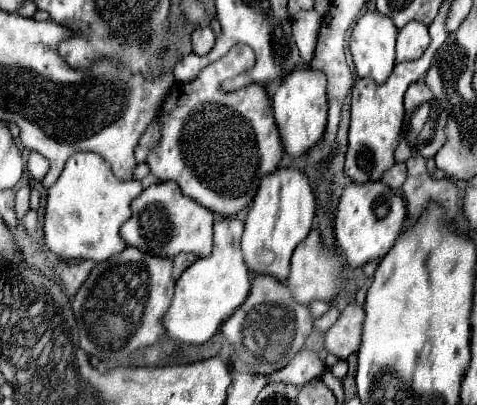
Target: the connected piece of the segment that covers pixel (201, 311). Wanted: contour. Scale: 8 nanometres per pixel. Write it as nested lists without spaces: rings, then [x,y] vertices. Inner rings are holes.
[[[223,218],[215,222],[215,246],[213,254],[207,258],[197,258],[185,274],[177,280],[173,304],[163,318],[167,328],[167,336],[187,344],[203,344],[207,342],[219,326],[245,302],[251,282],[249,270],[241,256],[241,234],[243,234],[243,220],[239,218]]]

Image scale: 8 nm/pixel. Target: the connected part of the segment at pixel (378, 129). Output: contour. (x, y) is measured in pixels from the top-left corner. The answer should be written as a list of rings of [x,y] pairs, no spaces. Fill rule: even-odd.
[[[427,50],[423,58],[395,64],[385,84],[375,84],[371,78],[357,78],[351,92],[351,128],[349,128],[349,150],[345,158],[345,172],[353,182],[379,180],[381,174],[393,166],[395,148],[403,126],[403,94],[409,84],[425,76],[431,66],[433,54]]]

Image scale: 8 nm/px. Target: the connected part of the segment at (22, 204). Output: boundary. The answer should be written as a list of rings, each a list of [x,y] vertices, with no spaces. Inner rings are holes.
[[[23,186],[23,188],[17,190],[17,206],[15,206],[15,210],[17,210],[17,218],[19,218],[19,228],[23,228],[23,218],[29,212],[29,192],[31,192],[29,186]]]

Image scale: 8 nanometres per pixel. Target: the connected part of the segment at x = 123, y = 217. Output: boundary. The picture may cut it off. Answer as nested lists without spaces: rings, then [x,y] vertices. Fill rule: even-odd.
[[[77,152],[65,164],[63,174],[59,180],[49,188],[47,198],[47,212],[45,212],[45,242],[51,252],[55,252],[61,260],[93,260],[105,262],[113,254],[119,254],[127,248],[125,240],[121,238],[119,230],[123,222],[131,218],[131,202],[143,192],[139,180],[119,180],[111,166],[95,152]]]

